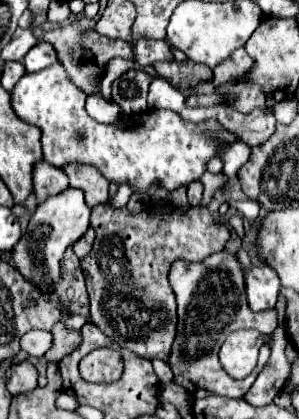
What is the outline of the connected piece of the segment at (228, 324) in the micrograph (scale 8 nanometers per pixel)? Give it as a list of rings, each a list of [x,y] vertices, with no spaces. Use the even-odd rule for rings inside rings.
[[[230,250],[210,254],[202,262],[176,260],[172,264],[168,278],[178,302],[178,334],[168,360],[168,364],[174,370],[174,382],[192,380],[192,386],[206,394],[242,398],[256,380],[256,376],[262,372],[262,368],[266,366],[270,358],[270,344],[260,348],[258,366],[244,380],[234,380],[228,376],[228,372],[220,366],[218,350],[224,342],[224,336],[240,328],[260,328],[260,332],[266,336],[274,334],[274,330],[278,328],[276,312],[252,312],[248,308],[244,270],[236,254]]]

